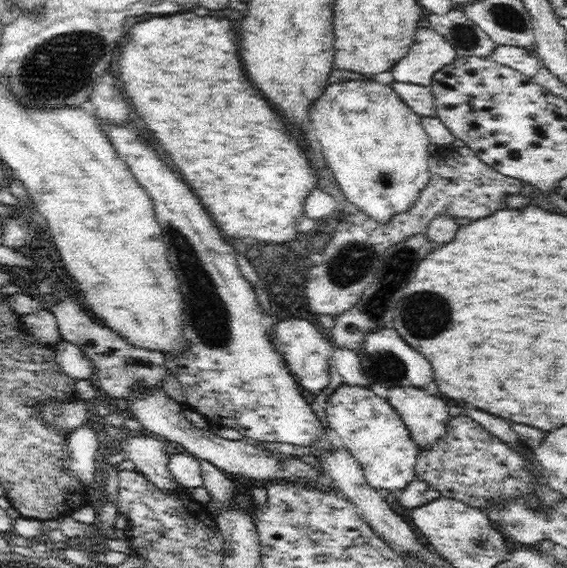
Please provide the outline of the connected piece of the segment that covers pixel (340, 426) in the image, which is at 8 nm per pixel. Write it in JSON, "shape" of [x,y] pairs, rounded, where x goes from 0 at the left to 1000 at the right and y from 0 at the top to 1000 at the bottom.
{"shape":[[[600,678],[591,692],[586,692],[573,708],[578,752],[605,773],[608,787],[623,798],[623,806],[640,826],[644,843],[661,861],[711,861],[725,845],[735,843],[734,808],[737,787],[734,776],[725,773],[721,755],[714,752],[711,738],[697,718],[686,713],[686,706],[665,699],[654,685],[633,681],[633,678]]]}

